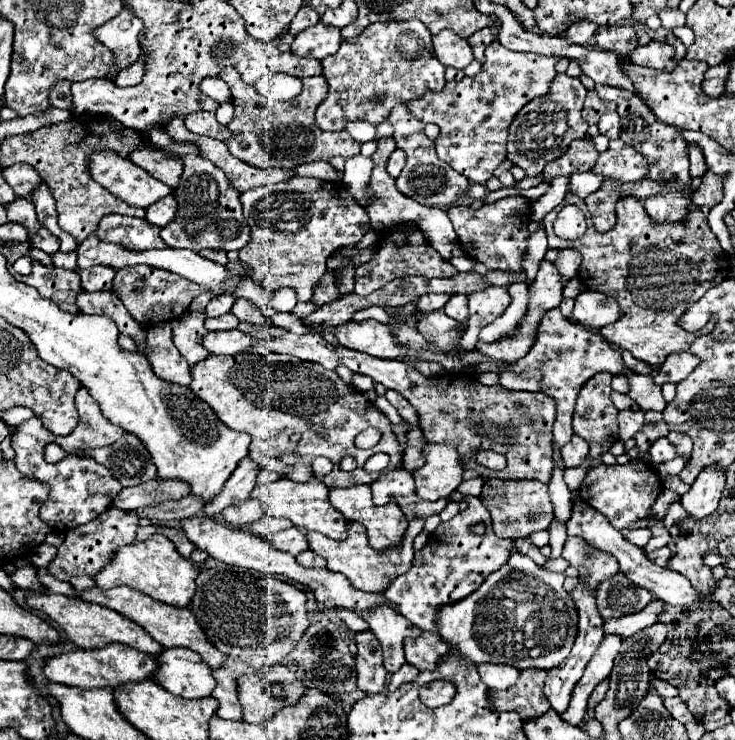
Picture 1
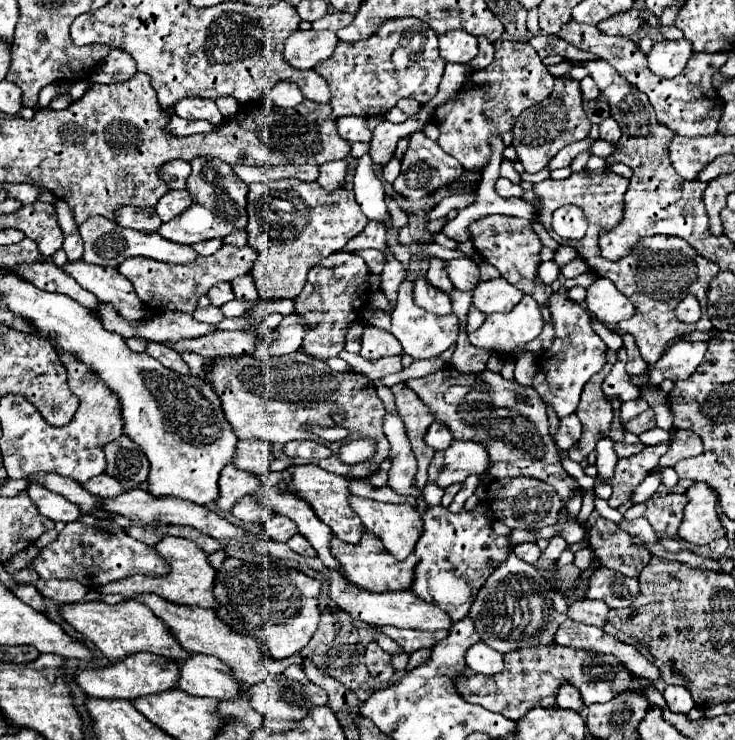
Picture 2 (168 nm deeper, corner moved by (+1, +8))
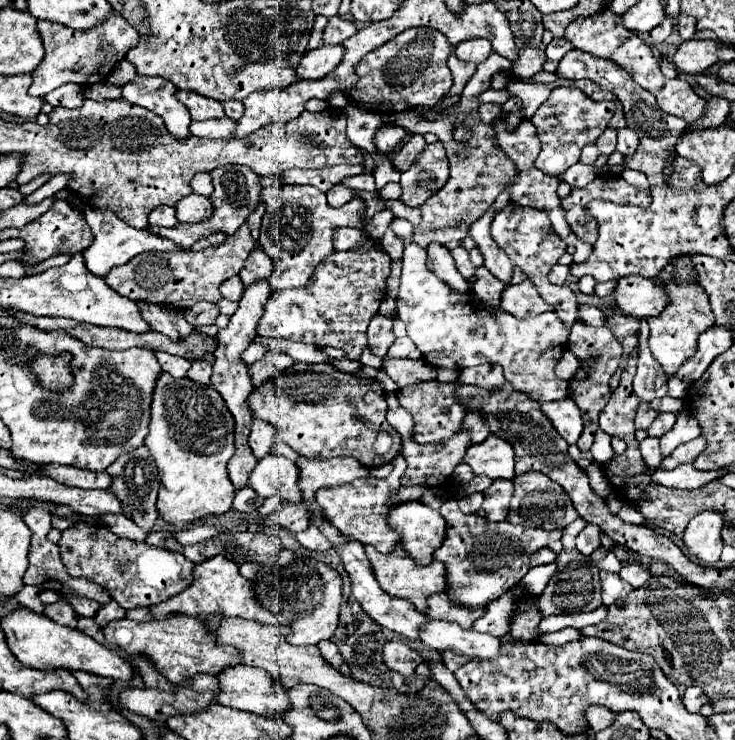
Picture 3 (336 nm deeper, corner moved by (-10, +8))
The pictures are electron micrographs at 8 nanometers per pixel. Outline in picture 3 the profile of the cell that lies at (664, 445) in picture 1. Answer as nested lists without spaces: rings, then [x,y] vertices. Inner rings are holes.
[[[659,413],[657,419],[655,419],[655,423],[651,423],[651,427],[647,429],[647,433],[649,433],[651,437],[661,437],[661,435],[665,435],[673,425],[675,425],[675,413]]]

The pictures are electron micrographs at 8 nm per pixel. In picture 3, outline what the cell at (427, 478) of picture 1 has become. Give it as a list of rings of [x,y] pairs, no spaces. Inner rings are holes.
[[[489,435],[483,443],[471,445],[465,463],[475,475],[487,475],[491,479],[515,477],[515,451],[505,439],[499,439],[499,435]]]

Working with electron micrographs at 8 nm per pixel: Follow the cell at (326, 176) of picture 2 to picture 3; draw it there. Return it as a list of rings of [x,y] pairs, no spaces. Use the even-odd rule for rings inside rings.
[[[335,185],[331,191],[327,191],[327,203],[329,207],[341,207],[343,203],[351,201],[353,197],[353,189],[347,189],[345,185]]]

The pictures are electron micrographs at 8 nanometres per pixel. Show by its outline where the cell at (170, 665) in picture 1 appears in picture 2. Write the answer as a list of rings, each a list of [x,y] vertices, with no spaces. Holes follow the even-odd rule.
[[[192,653],[188,659],[180,659],[178,667],[178,689],[190,695],[214,699],[236,699],[240,695],[238,681],[220,659]]]

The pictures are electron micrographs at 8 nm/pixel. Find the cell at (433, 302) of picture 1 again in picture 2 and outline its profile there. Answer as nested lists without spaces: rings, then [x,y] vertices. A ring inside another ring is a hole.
[[[436,257],[430,259],[430,269],[428,269],[428,273],[426,273],[426,279],[428,279],[428,283],[432,283],[432,287],[436,287],[438,291],[452,293],[452,289],[454,289],[452,281],[448,279],[448,275],[446,275],[446,271],[444,271],[444,261],[442,261],[442,259],[436,259]]]

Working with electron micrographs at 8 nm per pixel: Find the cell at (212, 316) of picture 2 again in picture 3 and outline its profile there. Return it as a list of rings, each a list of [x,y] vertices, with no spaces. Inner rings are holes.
[[[199,301],[193,307],[185,309],[185,319],[193,325],[193,327],[201,327],[201,325],[213,325],[215,319],[219,317],[219,307],[215,303],[209,301]]]

